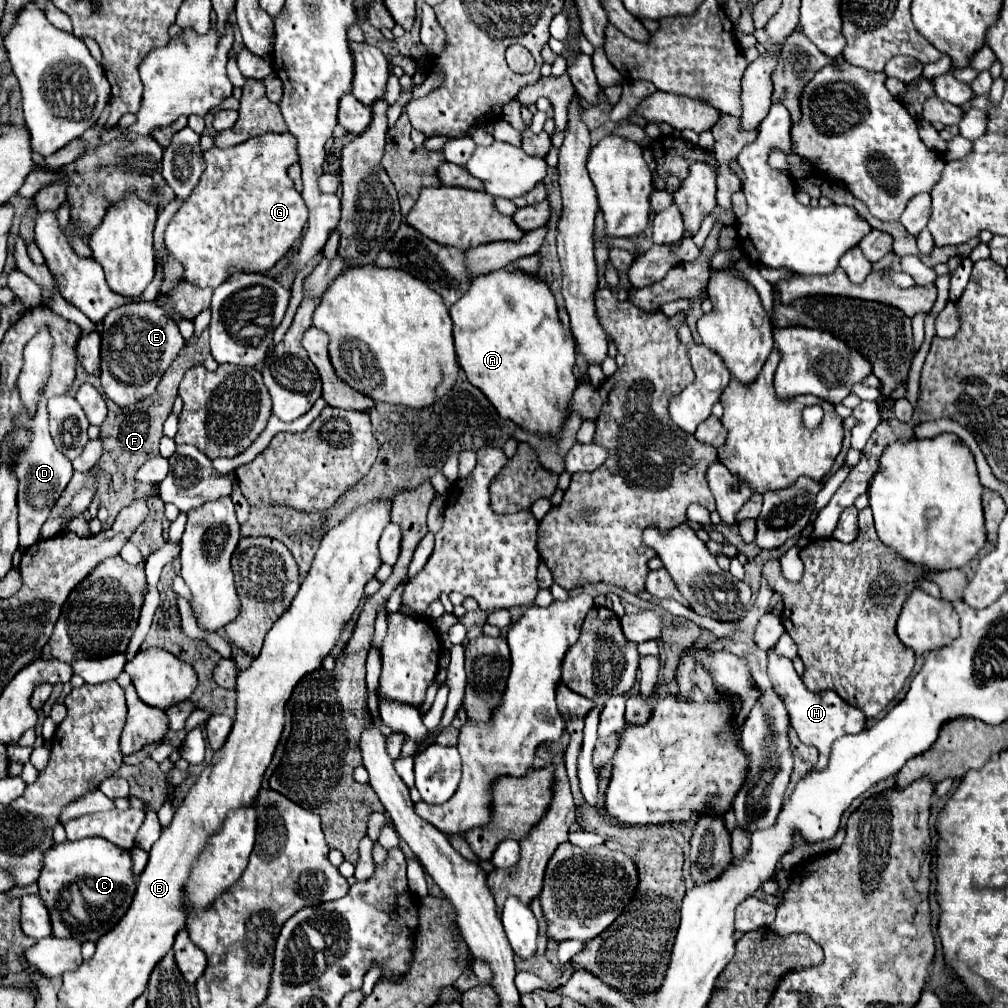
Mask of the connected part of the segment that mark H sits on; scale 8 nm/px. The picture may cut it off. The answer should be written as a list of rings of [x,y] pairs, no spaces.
[[[774,648],[768,650],[768,676],[772,680],[774,690],[782,696],[788,714],[790,714],[790,724],[796,730],[796,734],[800,736],[800,740],[804,744],[814,744],[820,752],[818,764],[816,768],[824,768],[826,764],[826,756],[830,752],[830,746],[836,738],[846,736],[846,734],[858,734],[864,730],[866,726],[866,716],[862,710],[850,706],[848,702],[844,702],[834,690],[824,690],[824,692],[810,692],[802,678],[796,674],[792,660],[786,656],[778,656],[774,652]]]

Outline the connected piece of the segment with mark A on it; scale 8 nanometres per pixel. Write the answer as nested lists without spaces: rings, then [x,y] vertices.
[[[496,270],[478,276],[472,282],[468,294],[452,304],[450,316],[454,322],[456,360],[466,372],[470,384],[480,388],[482,394],[490,400],[498,416],[512,420],[526,432],[560,440],[564,424],[570,418],[570,402],[578,386],[578,380],[572,372],[576,362],[576,346],[570,330],[564,330],[558,318],[556,302],[548,284],[524,272]]]

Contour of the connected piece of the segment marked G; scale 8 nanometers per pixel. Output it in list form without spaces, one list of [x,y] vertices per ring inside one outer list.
[[[284,132],[262,134],[226,150],[214,146],[204,152],[206,172],[186,204],[170,220],[164,236],[166,248],[186,268],[186,282],[200,288],[218,288],[228,278],[228,266],[238,266],[246,272],[250,272],[250,268],[252,272],[264,272],[294,246],[308,222],[308,208],[286,174],[288,166],[298,162],[296,144],[296,138],[290,132]]]

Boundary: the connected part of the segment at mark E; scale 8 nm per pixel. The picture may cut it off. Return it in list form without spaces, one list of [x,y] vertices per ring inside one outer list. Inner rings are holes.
[[[130,302],[108,312],[102,322],[102,390],[118,406],[134,406],[148,398],[168,366],[184,348],[178,324],[156,302]]]

